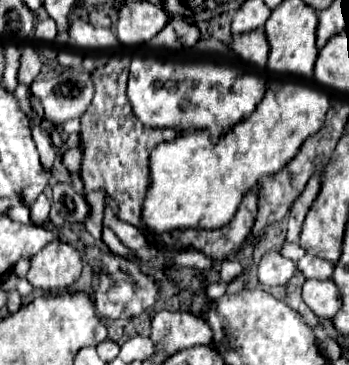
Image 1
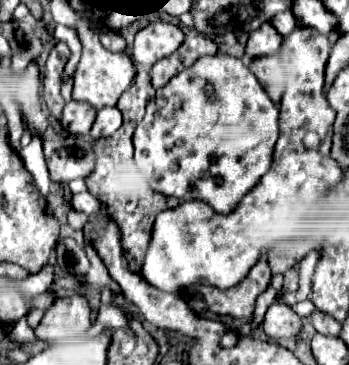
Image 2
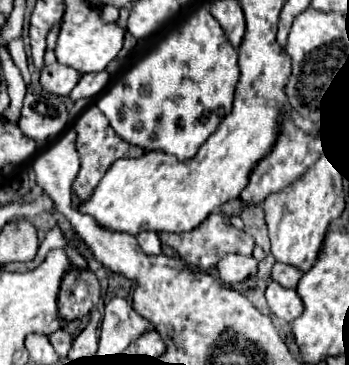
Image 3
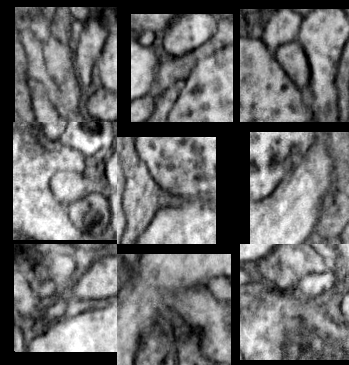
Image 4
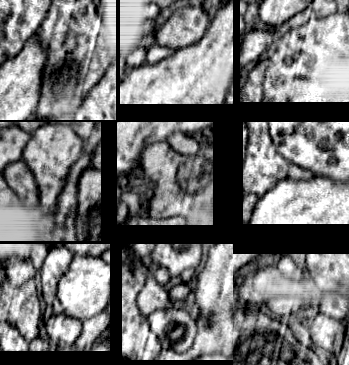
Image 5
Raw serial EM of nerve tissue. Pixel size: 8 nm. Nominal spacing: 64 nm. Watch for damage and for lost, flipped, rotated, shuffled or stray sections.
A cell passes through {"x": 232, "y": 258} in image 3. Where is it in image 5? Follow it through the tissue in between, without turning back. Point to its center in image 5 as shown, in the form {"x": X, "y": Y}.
{"x": 280, "y": 306}

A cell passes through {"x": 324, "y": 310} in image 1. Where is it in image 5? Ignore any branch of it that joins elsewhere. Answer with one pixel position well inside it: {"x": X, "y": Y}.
{"x": 328, "y": 335}

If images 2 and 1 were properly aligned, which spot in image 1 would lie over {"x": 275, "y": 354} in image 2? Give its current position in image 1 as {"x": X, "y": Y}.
{"x": 267, "y": 298}

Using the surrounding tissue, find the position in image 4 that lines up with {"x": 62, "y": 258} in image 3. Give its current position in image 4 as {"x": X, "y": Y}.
{"x": 135, "y": 312}

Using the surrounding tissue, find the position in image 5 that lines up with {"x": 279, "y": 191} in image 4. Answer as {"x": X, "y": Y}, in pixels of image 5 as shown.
{"x": 6, "y": 64}

